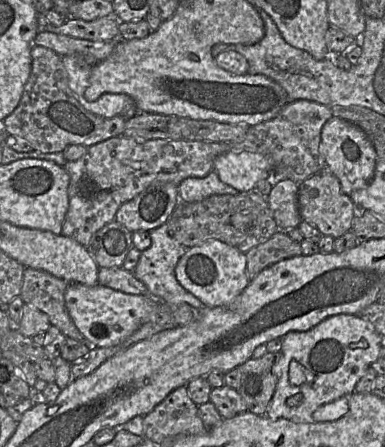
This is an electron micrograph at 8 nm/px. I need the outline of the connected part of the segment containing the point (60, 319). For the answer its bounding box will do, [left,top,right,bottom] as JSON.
[20,268,84,339]

